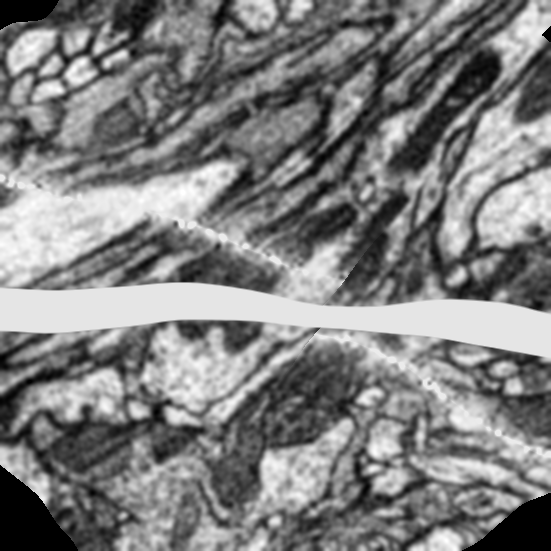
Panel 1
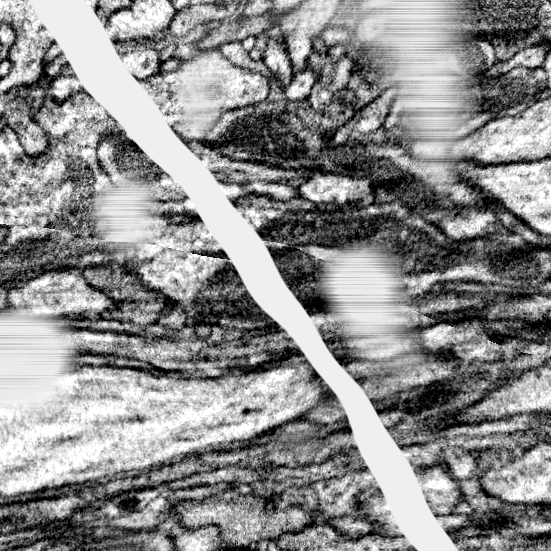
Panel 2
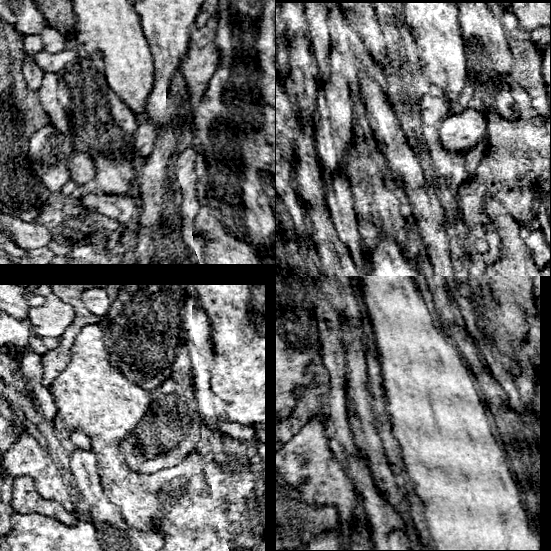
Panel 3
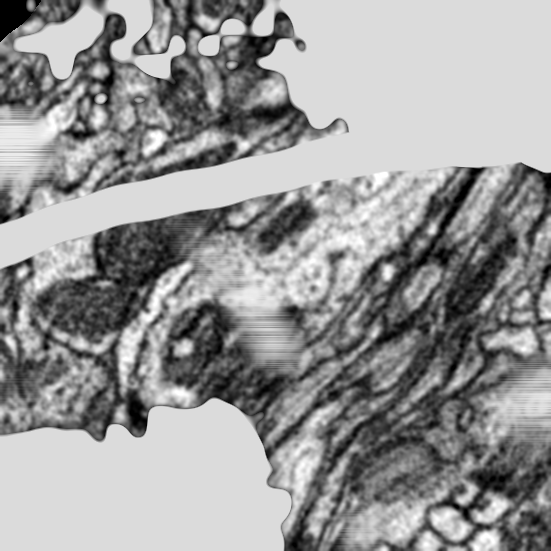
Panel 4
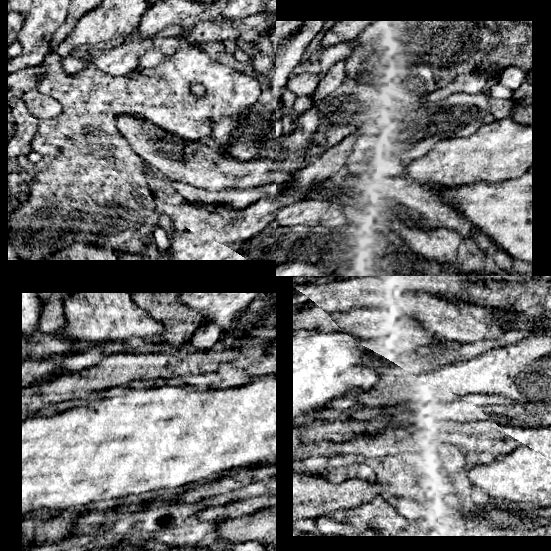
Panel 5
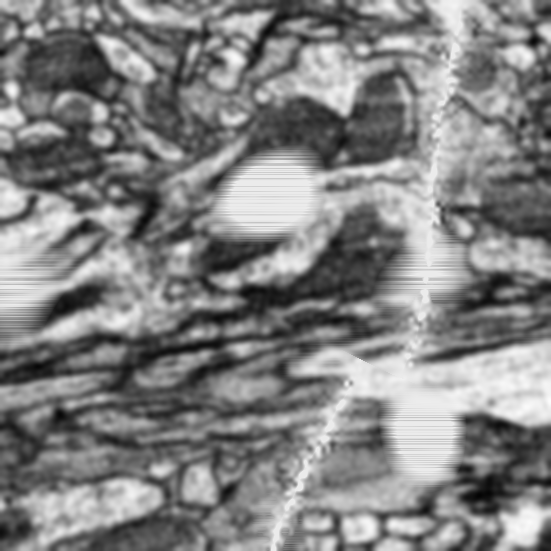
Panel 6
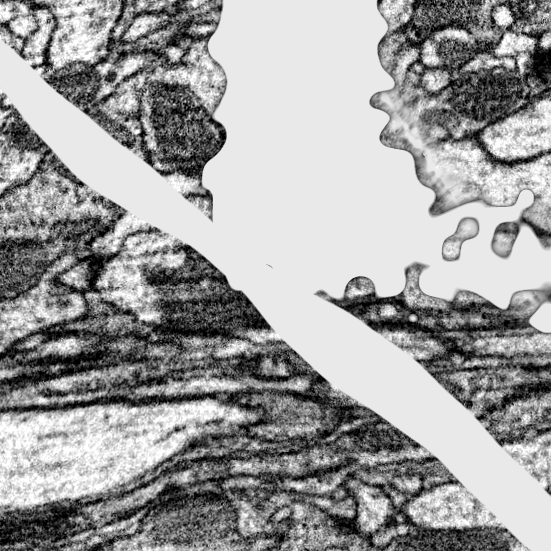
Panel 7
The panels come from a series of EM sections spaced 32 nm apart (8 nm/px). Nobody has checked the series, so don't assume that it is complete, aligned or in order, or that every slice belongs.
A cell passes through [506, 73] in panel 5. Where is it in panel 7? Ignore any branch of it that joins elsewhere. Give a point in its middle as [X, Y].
[547, 40]

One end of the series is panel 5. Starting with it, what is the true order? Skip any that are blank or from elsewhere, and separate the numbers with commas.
5, 2, 3, 1, 6, 7, 4

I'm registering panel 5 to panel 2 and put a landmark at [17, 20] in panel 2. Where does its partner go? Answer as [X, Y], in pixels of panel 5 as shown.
[24, 5]

